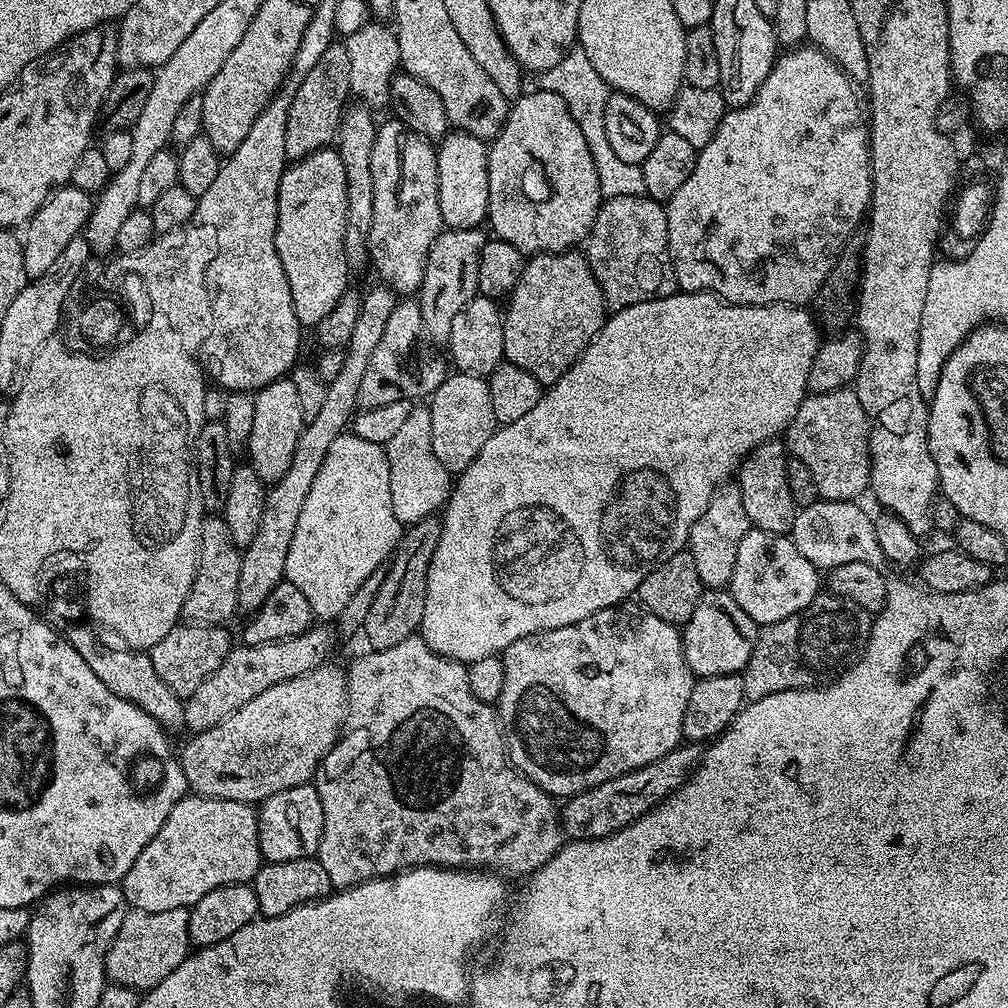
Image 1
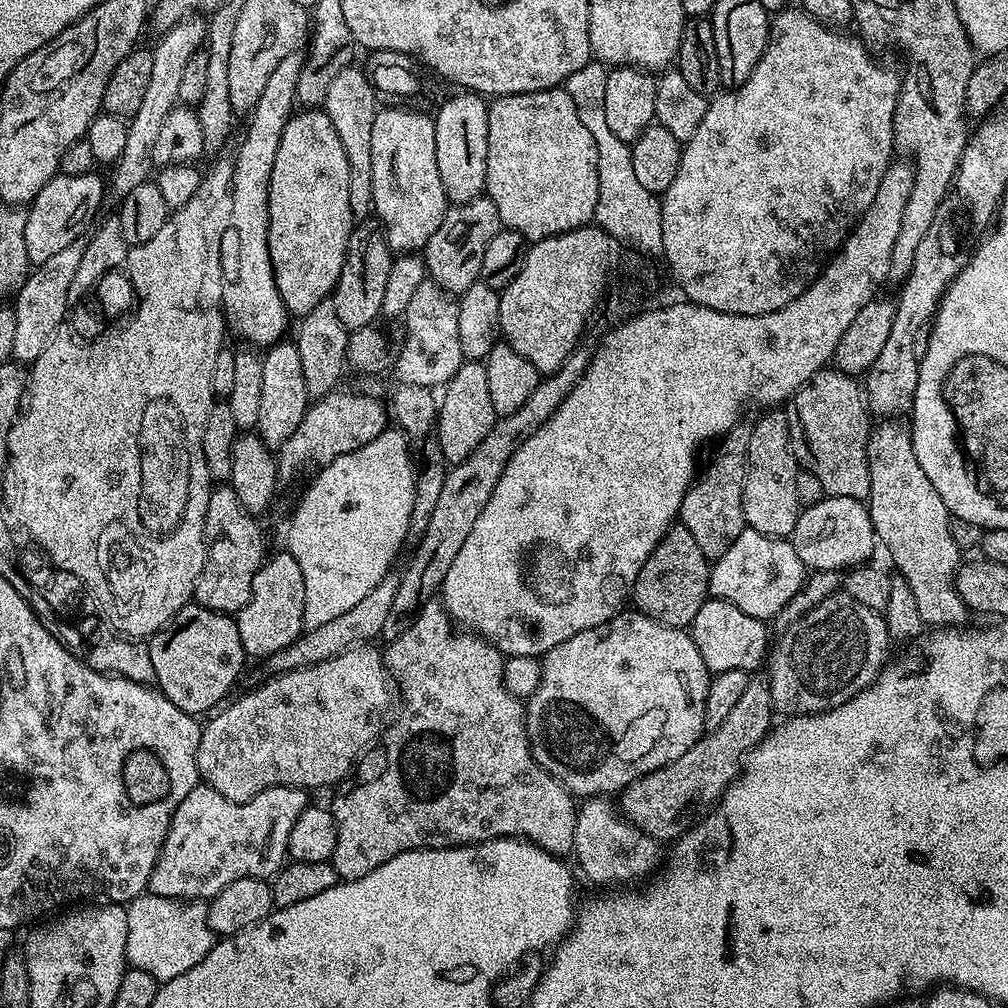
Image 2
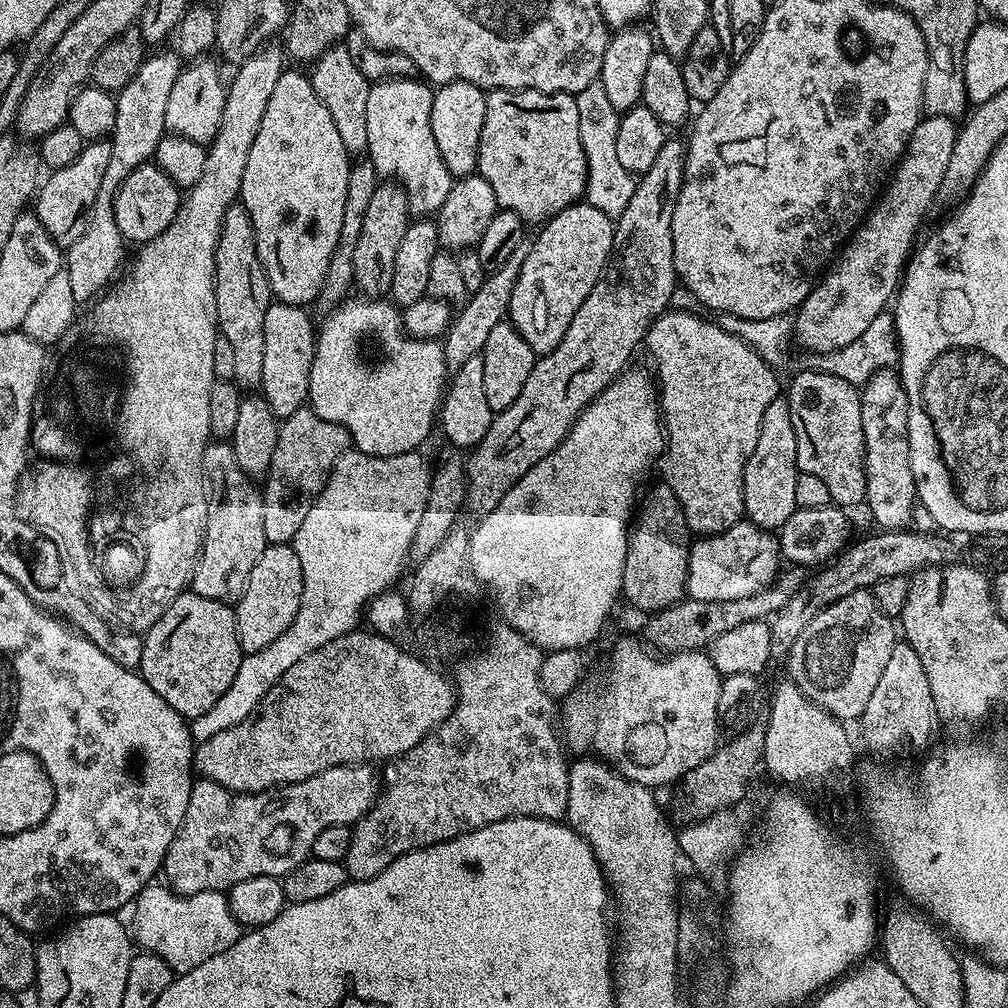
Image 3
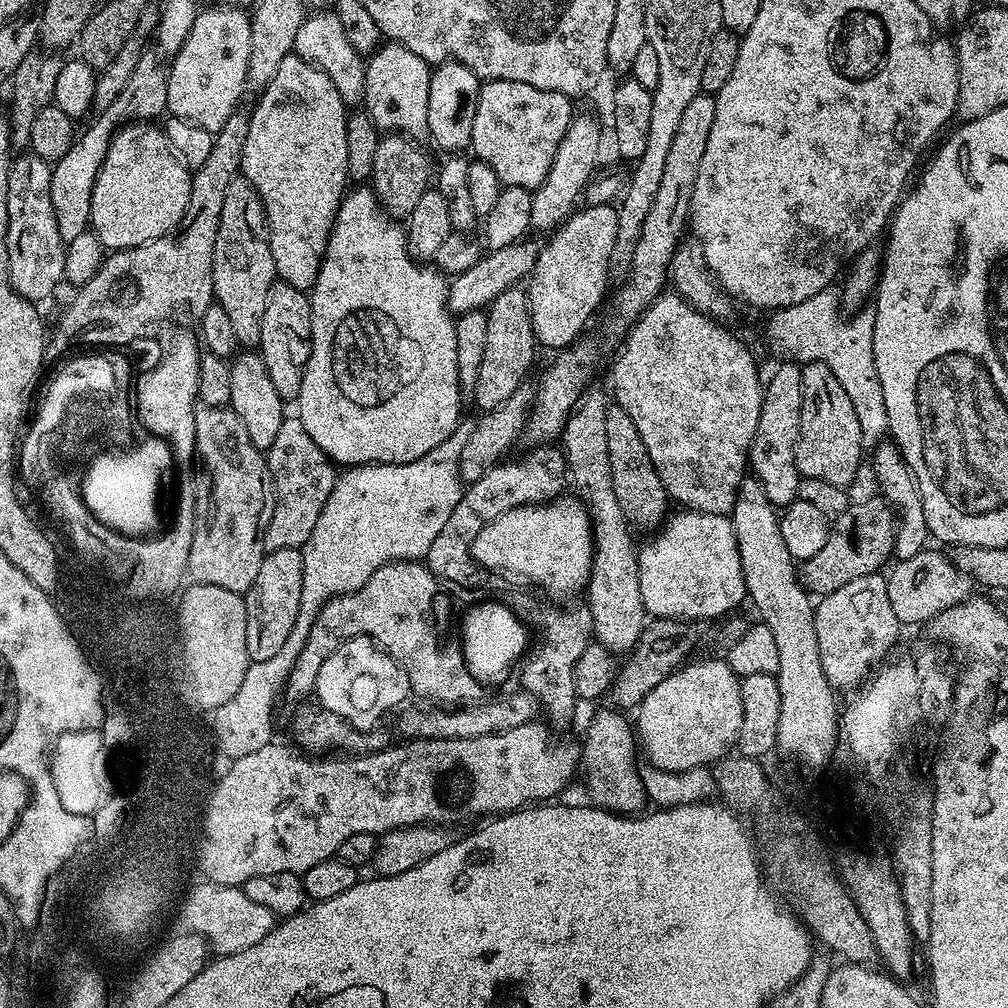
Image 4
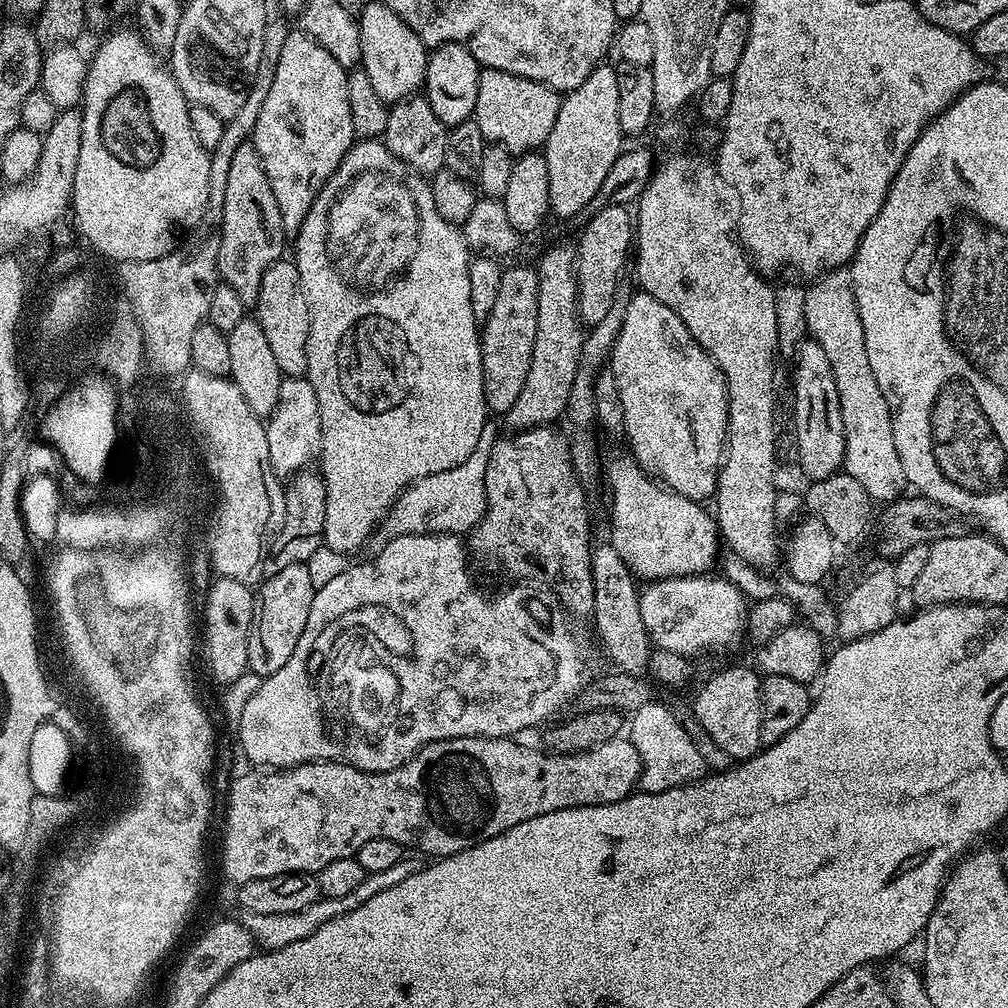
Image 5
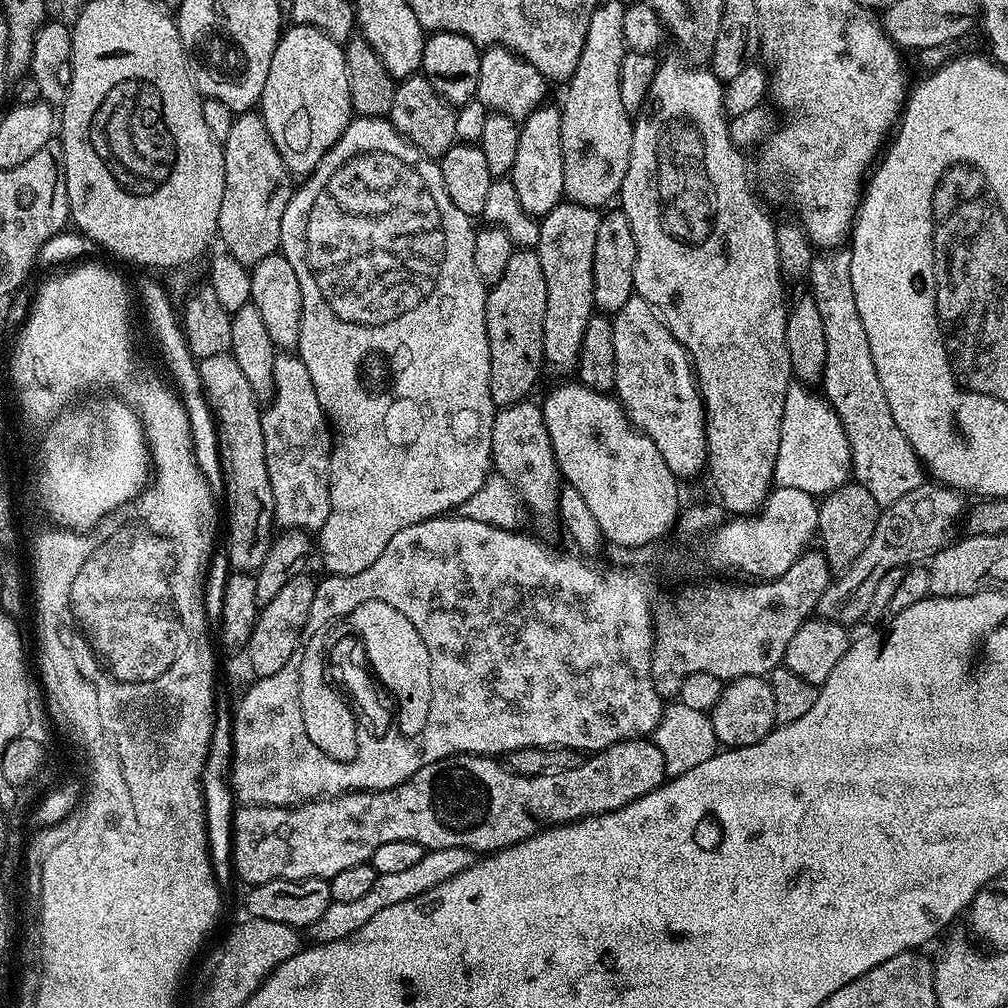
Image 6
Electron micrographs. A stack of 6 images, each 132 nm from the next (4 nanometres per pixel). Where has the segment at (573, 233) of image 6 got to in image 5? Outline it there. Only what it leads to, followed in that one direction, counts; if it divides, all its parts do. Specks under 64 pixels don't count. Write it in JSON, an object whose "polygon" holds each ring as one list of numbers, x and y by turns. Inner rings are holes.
{"polygon":[[569,243,546,249,538,263,538,271,538,330,534,334,534,354,530,354,526,383,506,414,512,430,555,425,555,420,568,411,570,386,574,386,574,378,582,367,580,359,586,332,580,319,575,247]]}

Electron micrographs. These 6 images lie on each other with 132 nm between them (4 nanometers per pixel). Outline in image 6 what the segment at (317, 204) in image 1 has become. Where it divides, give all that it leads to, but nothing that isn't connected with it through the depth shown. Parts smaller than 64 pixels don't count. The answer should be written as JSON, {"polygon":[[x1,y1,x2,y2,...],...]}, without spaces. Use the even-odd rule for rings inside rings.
{"polygon":[[296,22,291,26,270,58,270,74,266,74,258,111,289,173,304,178,338,142,354,113,343,47,313,24]]}

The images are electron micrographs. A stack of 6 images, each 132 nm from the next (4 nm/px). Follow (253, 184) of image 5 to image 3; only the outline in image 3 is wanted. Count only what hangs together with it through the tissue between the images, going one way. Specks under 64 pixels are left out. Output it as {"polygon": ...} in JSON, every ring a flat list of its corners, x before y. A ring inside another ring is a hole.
{"polygon":[[237,202,226,210,216,247,216,326,219,335,225,336,230,346,234,346,234,381,241,389,260,387,262,326,266,324,266,310,272,303,272,287,258,258,250,214]]}

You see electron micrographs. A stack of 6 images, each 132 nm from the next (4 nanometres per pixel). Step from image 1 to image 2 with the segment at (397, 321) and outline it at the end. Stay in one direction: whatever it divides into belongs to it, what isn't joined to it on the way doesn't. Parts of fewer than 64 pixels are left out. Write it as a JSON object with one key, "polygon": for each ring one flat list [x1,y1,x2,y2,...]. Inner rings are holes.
{"polygon":[[425,278,414,298,410,298,410,306,406,306,402,325,405,336,399,341,400,349,394,352,394,368,396,364,399,383,409,388,431,390,447,384,466,360,458,342,458,307,453,299,436,283]]}

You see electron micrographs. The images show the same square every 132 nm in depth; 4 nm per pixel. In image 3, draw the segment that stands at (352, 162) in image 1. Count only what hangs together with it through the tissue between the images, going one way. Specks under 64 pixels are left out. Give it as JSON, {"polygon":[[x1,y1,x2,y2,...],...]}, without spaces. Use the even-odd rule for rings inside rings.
{"polygon":[[333,46,324,51,311,65,310,79,314,86,314,94,330,110,330,118,334,118,334,126,342,137,342,146,348,148,349,153,360,154,367,149,366,142,366,98,370,81,364,77,362,70,354,66,347,47]]}

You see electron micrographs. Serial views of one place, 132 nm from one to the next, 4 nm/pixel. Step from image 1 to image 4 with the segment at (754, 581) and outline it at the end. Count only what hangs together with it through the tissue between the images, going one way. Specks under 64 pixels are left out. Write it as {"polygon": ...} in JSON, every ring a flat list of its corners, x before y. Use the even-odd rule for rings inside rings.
{"polygon":[[680,510,669,515,659,525,656,537,649,544,640,544,638,558,638,586,642,586,642,606,652,618,682,620,685,622,705,622,715,616,727,617,737,611,740,603,745,603,746,589,742,574,742,558,738,554,738,542,734,526,728,516,706,514,691,510]]}

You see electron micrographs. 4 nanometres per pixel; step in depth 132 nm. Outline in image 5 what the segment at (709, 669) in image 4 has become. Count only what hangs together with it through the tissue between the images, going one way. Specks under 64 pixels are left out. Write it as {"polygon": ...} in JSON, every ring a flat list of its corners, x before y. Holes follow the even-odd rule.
{"polygon":[[751,667,724,668,704,688,704,693,694,700,697,715,713,740,728,756,747,758,761,751,760,723,764,705,760,699,762,680]]}

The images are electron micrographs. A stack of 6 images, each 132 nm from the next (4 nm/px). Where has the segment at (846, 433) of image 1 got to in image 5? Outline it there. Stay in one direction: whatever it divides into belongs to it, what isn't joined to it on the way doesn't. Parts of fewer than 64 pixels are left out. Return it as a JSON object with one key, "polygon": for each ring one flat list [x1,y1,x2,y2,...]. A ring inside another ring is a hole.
{"polygon":[[805,338,800,343,794,363,796,369,792,372,792,420,796,423,796,456,809,481,830,478,844,467,844,431,838,377,830,366,830,358,826,358,826,350,822,350,822,346,818,346,818,342,811,338]]}

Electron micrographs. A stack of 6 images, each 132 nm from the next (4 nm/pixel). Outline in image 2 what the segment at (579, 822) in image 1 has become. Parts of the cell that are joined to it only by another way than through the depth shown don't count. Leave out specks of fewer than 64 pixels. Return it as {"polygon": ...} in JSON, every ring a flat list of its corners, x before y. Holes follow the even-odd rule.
{"polygon":[[749,683,742,698,738,698,738,706,730,710,730,714,717,728,701,736,697,744,690,746,690,750,682,754,682,758,654,770,649,776,644,776,631,785,623,793,623,815,649,837,660,842,672,842,682,831,680,823,683,822,688,808,694,807,696,802,716,799,728,787,729,791,741,775,748,753,759,744,762,737,768,735,774,724,774,696,769,685,764,684]]}

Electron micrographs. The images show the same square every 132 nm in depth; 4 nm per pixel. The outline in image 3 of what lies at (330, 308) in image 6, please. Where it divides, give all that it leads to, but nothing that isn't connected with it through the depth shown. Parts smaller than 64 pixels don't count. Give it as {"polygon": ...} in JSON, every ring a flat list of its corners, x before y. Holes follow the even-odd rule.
{"polygon":[[345,298,339,303,335,305,331,309,332,312,328,317,324,320,324,325,319,325,318,335,316,337,316,353,314,354,314,362,310,366,310,384,308,386,308,398,307,403,310,405,312,412,314,414,318,414,318,418,322,418,326,422,334,422,338,426,342,426,345,430,348,431,348,435,350,437,351,443,354,445,355,451,357,452,365,452,366,454,370,454,371,456,397,456,398,454,402,454,403,452,414,452,417,451,421,446,420,443,423,442,424,439,427,438,428,435,431,434,432,428,434,432,434,425,438,420,438,413,440,411,440,402,444,399,444,390,446,387,446,377,448,376,446,362,444,361,444,349,441,347,439,343,435,339,431,340,419,340,416,337,412,337,406,331,405,326,401,320,401,309,397,308,395,304,389,302,384,298,359,298,360,300,351,300,351,298]]}

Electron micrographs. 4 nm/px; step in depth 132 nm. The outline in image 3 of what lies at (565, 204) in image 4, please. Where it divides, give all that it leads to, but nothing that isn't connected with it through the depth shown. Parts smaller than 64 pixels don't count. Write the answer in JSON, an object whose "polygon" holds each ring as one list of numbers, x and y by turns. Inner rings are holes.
{"polygon":[[525,240,519,243,517,249,506,258,506,262,498,270,489,273,482,286,469,295,469,298,463,303,462,307,464,308,460,314,457,313,453,317,442,342,448,375,457,373,459,367,467,359,479,355,483,351,487,335,490,334,494,326,503,323,507,317,510,296,513,293,514,284,517,282,522,264,526,262,530,248,531,243,529,241]]}

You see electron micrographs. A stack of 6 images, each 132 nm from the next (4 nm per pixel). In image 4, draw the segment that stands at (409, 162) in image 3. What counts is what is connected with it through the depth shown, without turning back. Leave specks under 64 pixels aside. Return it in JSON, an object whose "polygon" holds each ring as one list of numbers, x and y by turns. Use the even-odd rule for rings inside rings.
{"polygon":[[385,43,367,57,364,65,363,111,384,134,407,134,413,138,425,135,428,119,426,106,430,94,432,68,406,46]]}

